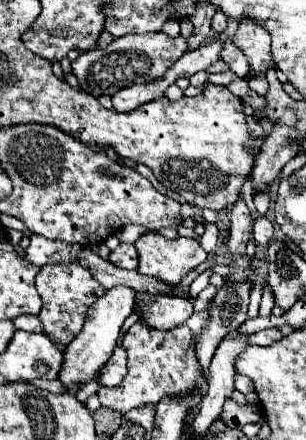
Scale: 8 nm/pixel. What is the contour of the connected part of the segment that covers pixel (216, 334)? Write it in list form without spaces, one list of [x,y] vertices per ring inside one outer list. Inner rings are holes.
[[[246,279],[240,285],[222,285],[214,295],[210,307],[210,323],[204,327],[204,333],[196,337],[196,357],[204,377],[208,375],[208,365],[220,341],[246,321],[250,289],[252,285],[248,285]]]

